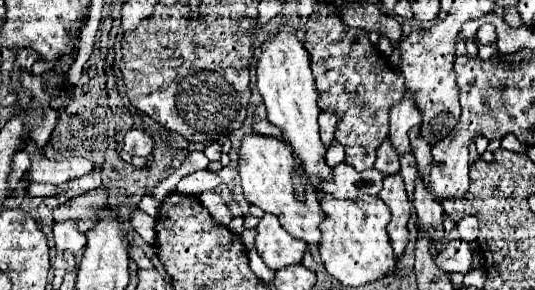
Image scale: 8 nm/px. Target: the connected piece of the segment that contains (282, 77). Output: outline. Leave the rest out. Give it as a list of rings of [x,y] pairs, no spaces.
[[[290,22],[282,24],[276,34],[268,36],[262,42],[262,52],[256,64],[256,86],[258,92],[264,98],[268,120],[278,126],[284,134],[284,140],[294,148],[296,156],[302,160],[302,168],[306,172],[306,180],[320,190],[320,180],[330,180],[330,166],[324,162],[324,144],[318,136],[318,114],[320,108],[316,104],[318,90],[316,90],[316,78],[312,74],[312,62],[310,54],[306,52],[304,44],[296,36]]]

